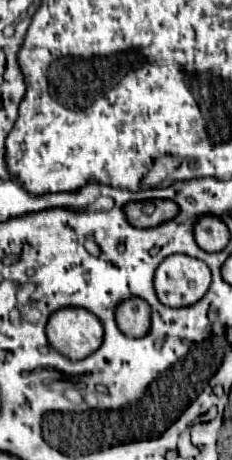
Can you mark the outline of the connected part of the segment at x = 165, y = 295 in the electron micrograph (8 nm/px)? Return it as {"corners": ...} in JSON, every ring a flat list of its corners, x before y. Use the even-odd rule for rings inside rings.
{"corners":[[170,255,156,269,154,287,168,307,190,307,200,301,212,283,208,265,190,255]]}

